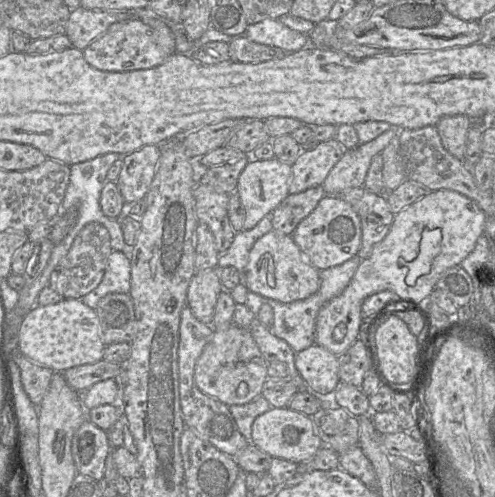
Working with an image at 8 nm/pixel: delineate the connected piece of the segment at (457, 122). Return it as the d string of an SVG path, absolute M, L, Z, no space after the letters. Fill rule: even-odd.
M463 114L442 117L435 125L443 147L462 162L465 156L467 133L472 125L473 120Z

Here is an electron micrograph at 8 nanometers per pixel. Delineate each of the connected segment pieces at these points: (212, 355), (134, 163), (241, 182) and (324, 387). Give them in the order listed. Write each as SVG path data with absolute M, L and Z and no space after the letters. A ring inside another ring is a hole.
M232 324L224 330L213 331L210 341L196 362L194 381L203 393L227 406L243 405L261 395L263 385L268 379L268 364L250 330Z
M146 145L122 156L123 166L116 183L127 204L145 198L155 176L159 158L159 145Z
M275 157L269 160L250 159L238 178L236 189L236 193L246 211L243 230L254 228L264 216L272 213L289 195L289 181L291 176L291 165Z
M313 344L295 354L295 367L306 383L306 389L322 395L333 395L340 383L337 356Z

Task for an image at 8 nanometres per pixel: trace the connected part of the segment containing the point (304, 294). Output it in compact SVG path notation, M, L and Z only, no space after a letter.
M271 230L251 248L243 283L250 292L281 303L290 303L306 299L318 291L319 271L306 260L291 235Z

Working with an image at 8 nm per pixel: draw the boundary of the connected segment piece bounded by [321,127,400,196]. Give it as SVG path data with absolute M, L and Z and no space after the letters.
M392 127L368 143L345 150L321 184L326 195L339 196L347 189L364 186L373 157L381 154L399 130Z

